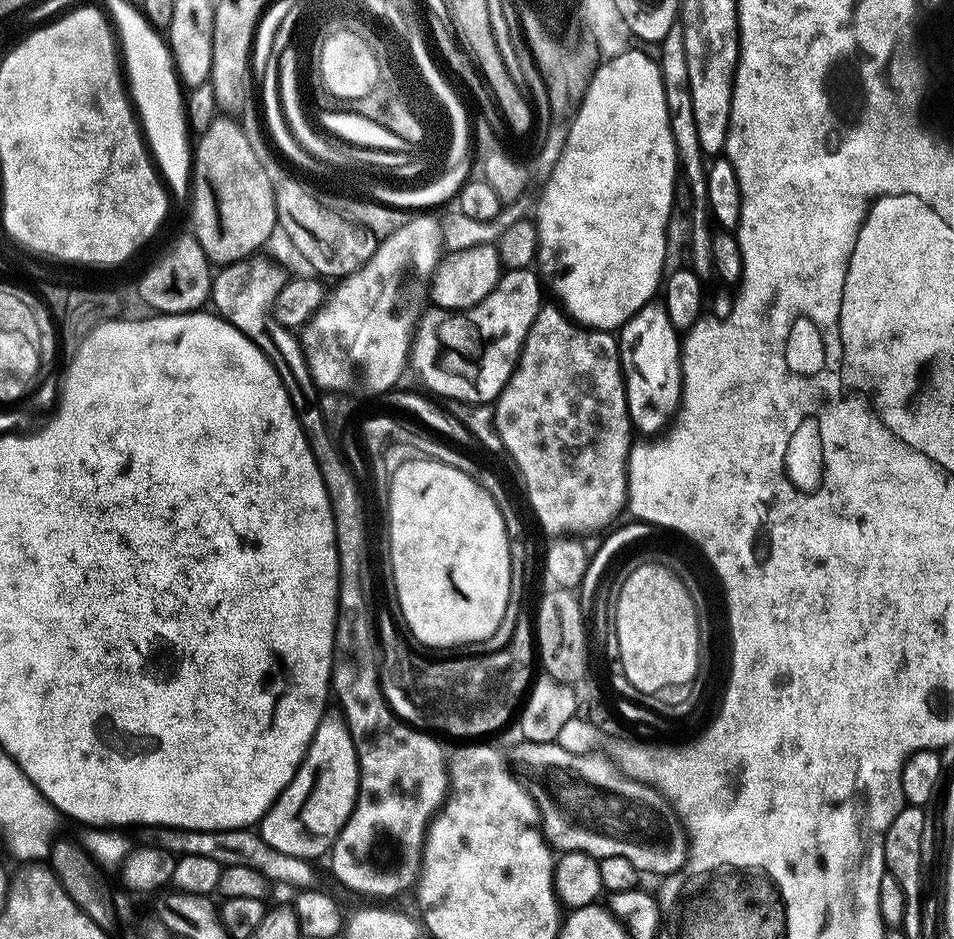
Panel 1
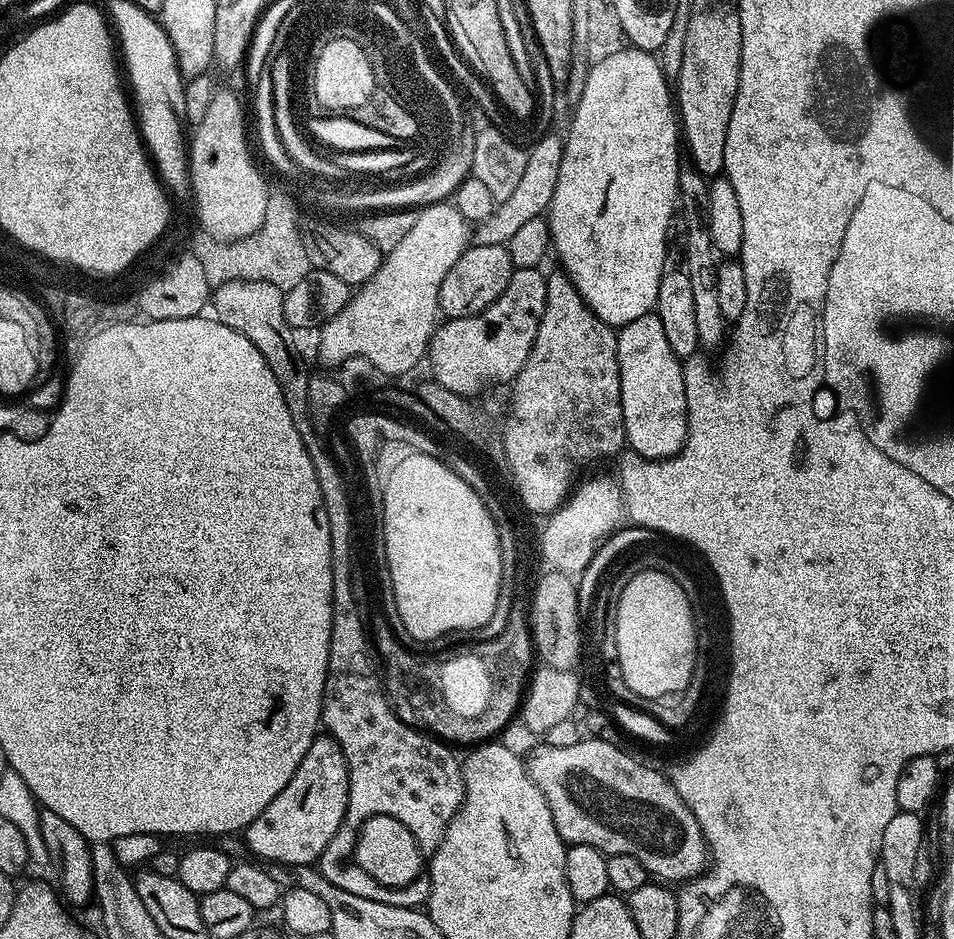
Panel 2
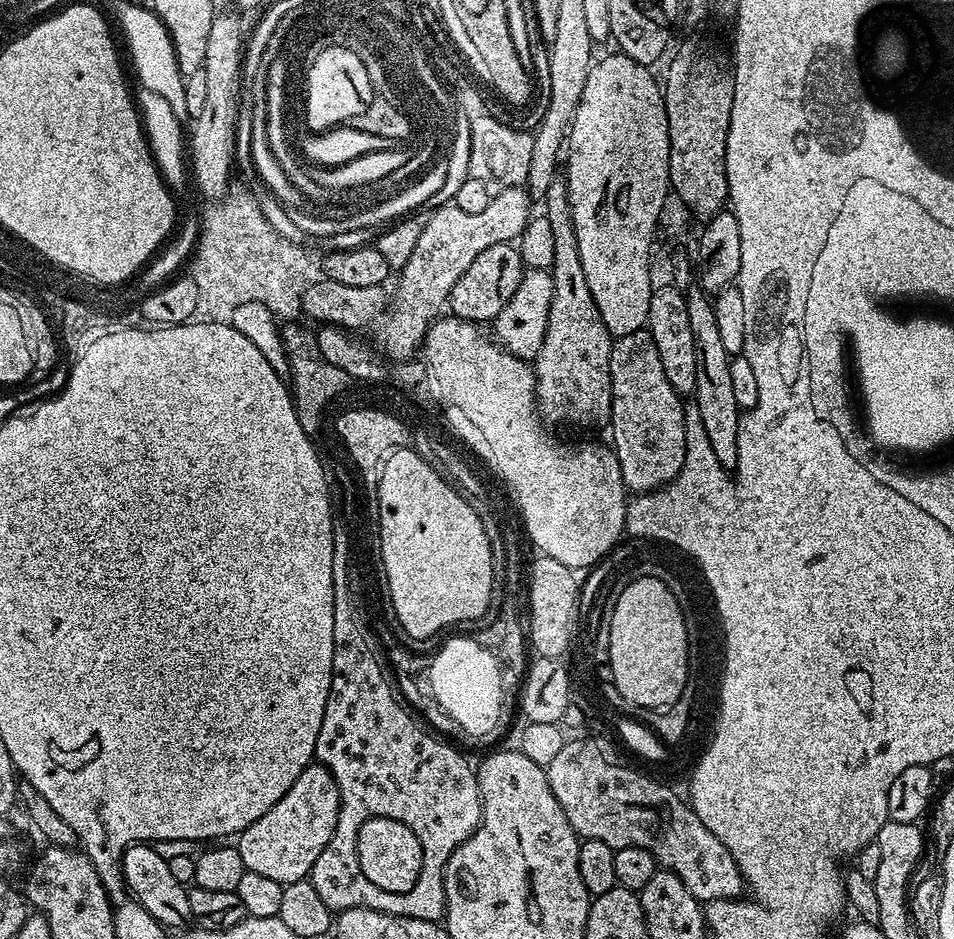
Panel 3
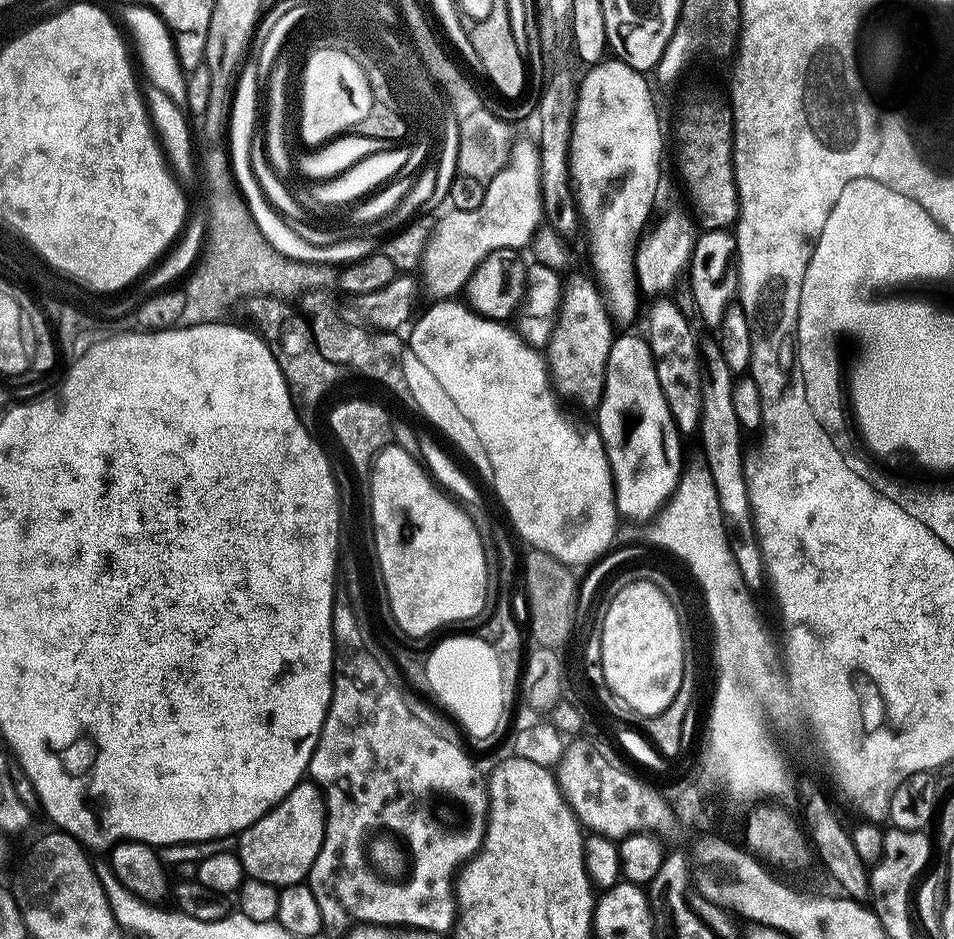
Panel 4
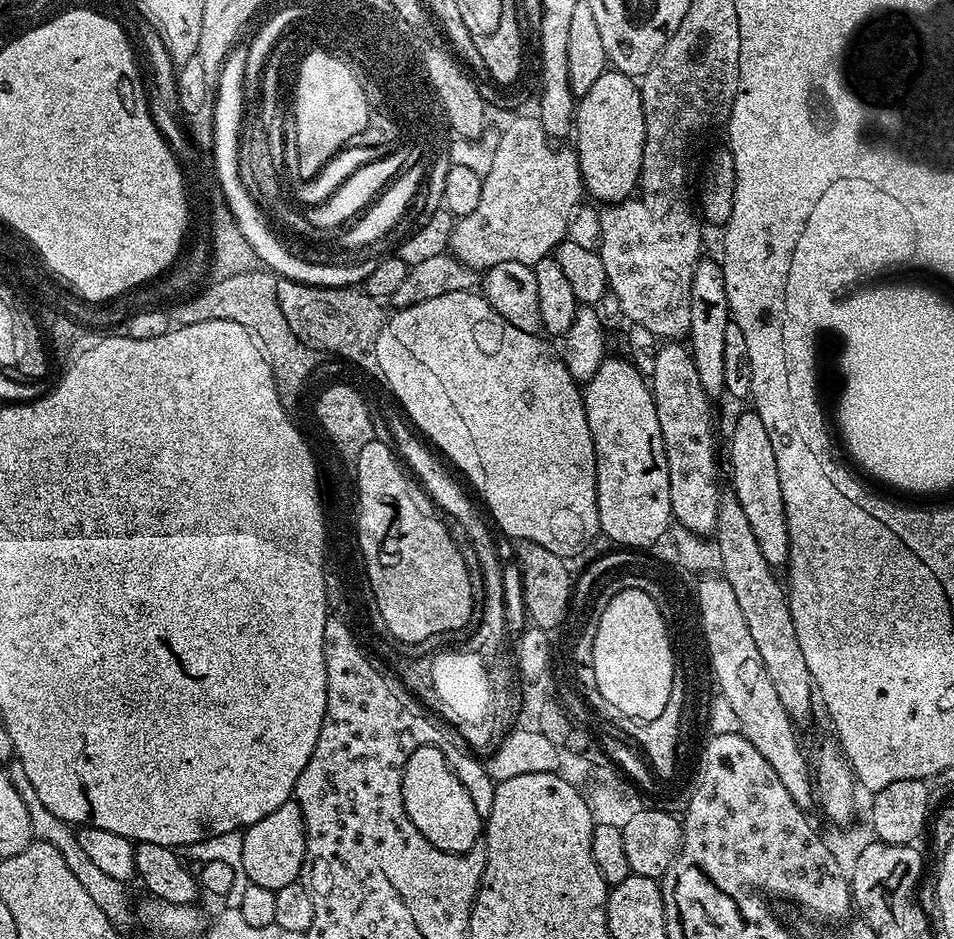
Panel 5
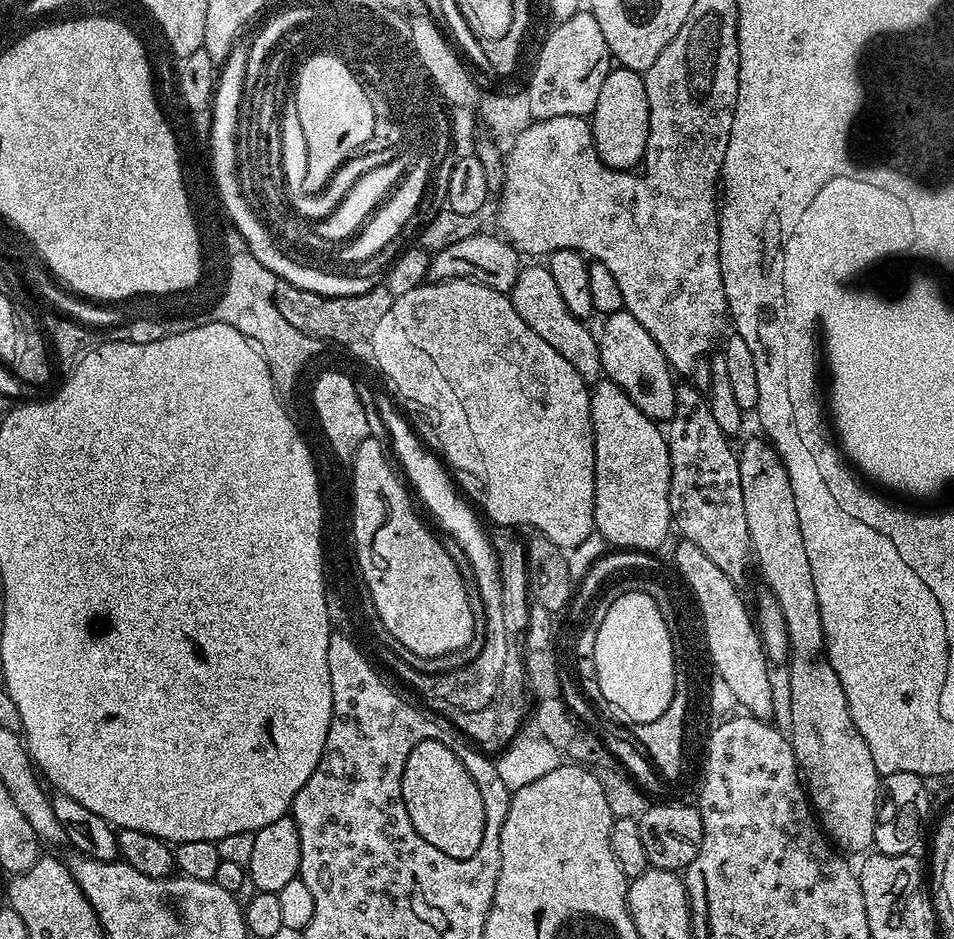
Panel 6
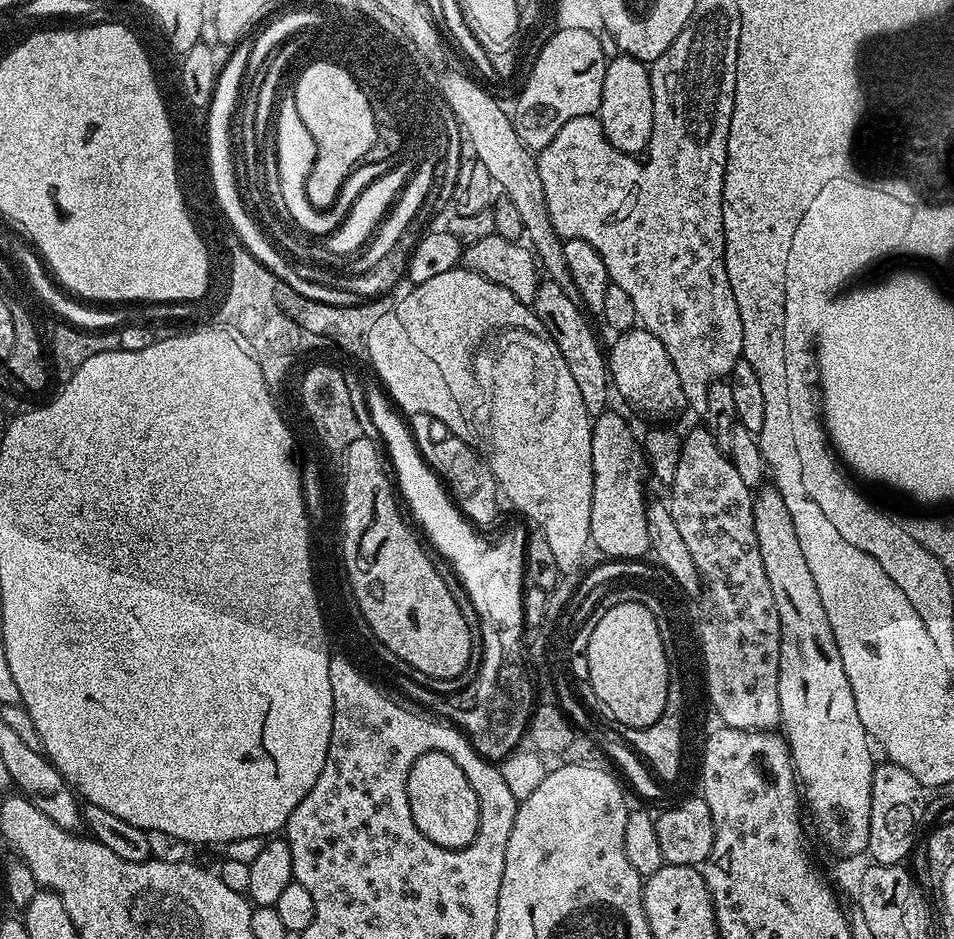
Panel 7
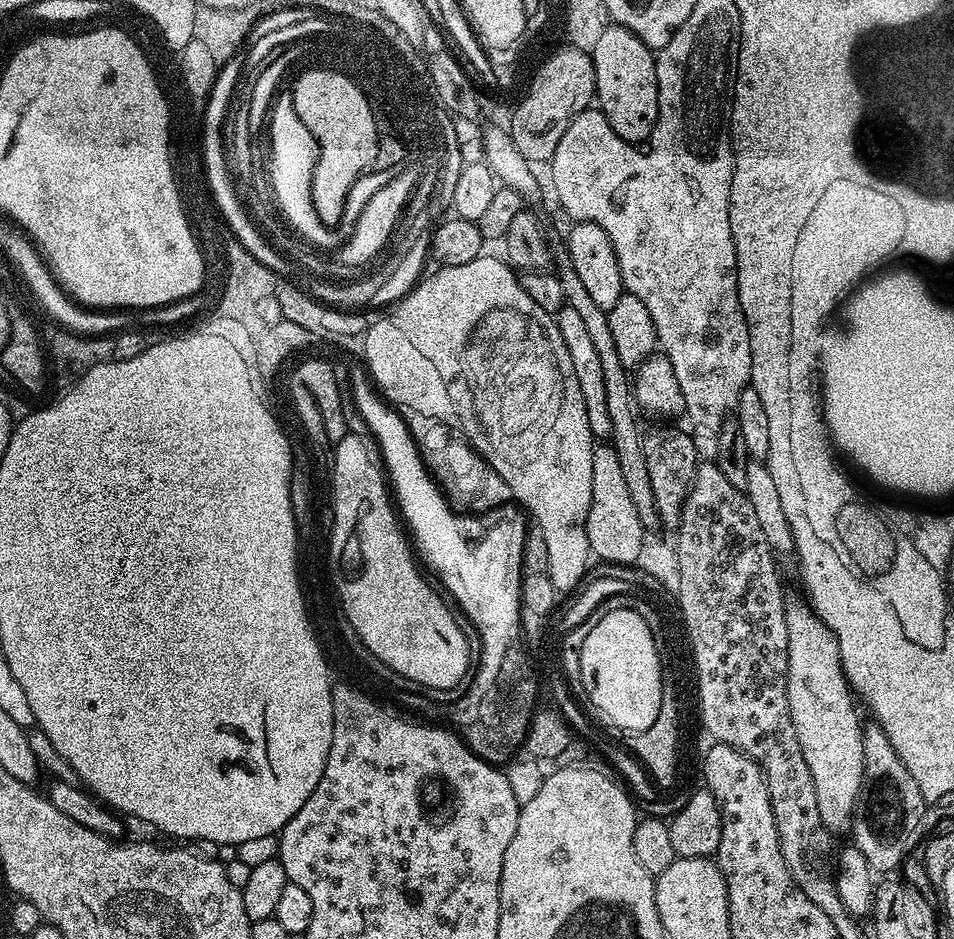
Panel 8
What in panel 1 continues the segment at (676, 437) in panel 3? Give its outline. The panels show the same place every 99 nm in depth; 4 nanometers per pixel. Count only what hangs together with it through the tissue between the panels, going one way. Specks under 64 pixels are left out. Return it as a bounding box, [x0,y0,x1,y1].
[618,302,684,434]

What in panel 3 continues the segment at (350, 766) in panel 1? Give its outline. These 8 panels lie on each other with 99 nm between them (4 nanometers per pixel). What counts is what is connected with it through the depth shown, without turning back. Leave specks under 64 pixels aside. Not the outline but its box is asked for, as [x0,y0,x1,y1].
[234,762,340,885]

